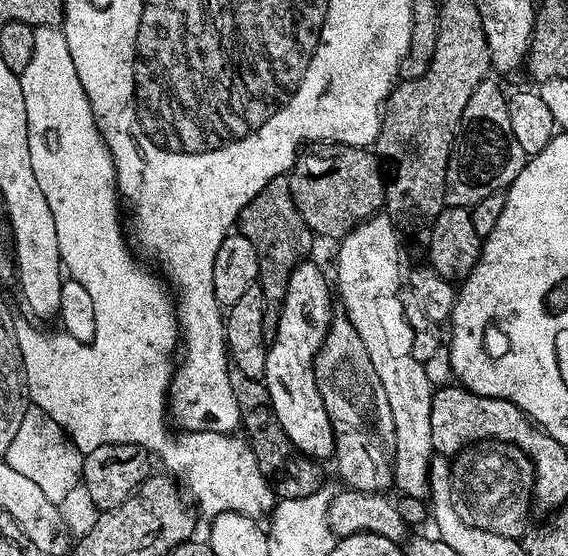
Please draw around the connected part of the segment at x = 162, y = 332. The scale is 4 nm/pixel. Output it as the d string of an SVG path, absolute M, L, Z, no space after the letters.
M37 26L33 36L33 55L25 70L19 74L22 100L26 100L30 168L34 168L42 196L46 196L46 204L50 204L50 213L54 215L63 269L72 280L90 292L94 303L95 329L92 342L86 344L73 339L63 330L42 330L27 317L17 317L16 335L22 352L27 397L31 405L46 412L54 424L68 433L72 445L77 446L83 455L94 452L94 448L102 448L102 444L138 444L146 448L185 491L188 489L192 493L193 500L200 502L205 519L217 518L222 512L231 510L257 520L263 519L263 514L264 517L271 515L278 499L259 471L258 460L243 437L211 434L205 430L176 434L168 431L168 390L174 373L172 353L175 350L177 353L182 338L176 303L169 287L128 255L124 230L120 227L120 210L116 207L118 191L114 160L94 120L86 88L82 88L82 80L78 80L74 56L70 56L70 44L66 44L63 29L60 26Z

